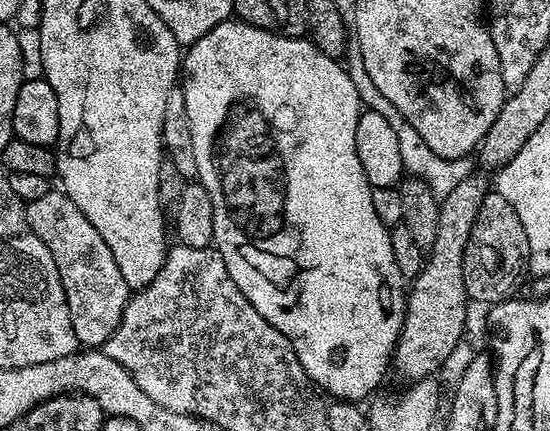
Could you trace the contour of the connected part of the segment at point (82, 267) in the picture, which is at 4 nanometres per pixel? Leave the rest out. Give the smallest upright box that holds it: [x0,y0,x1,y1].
[26,189,130,349]

